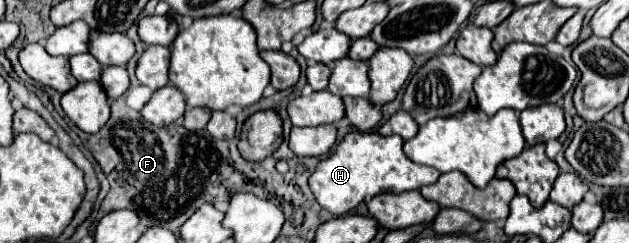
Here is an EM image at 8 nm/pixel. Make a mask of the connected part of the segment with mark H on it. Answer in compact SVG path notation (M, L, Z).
M352 130L336 146L336 152L320 160L308 184L316 202L334 216L342 216L360 202L382 192L408 192L426 184L434 184L440 176L436 168L414 164L402 152L404 140L400 136L380 136L378 132Z

